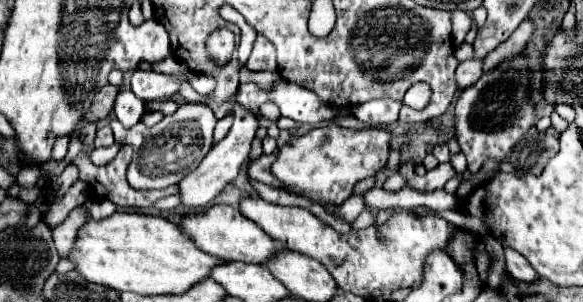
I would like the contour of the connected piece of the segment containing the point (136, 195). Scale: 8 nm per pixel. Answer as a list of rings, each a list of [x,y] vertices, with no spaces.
[[[122,146],[118,156],[106,166],[94,166],[88,160],[88,152],[80,152],[74,158],[74,164],[80,170],[80,180],[86,180],[90,184],[90,190],[98,182],[104,184],[104,196],[122,208],[128,208],[128,206],[150,208],[158,198],[164,198],[164,196],[178,192],[176,184],[168,186],[164,190],[136,190],[136,188],[132,188],[126,180],[126,170],[130,166],[130,160],[132,160],[132,146]]]

